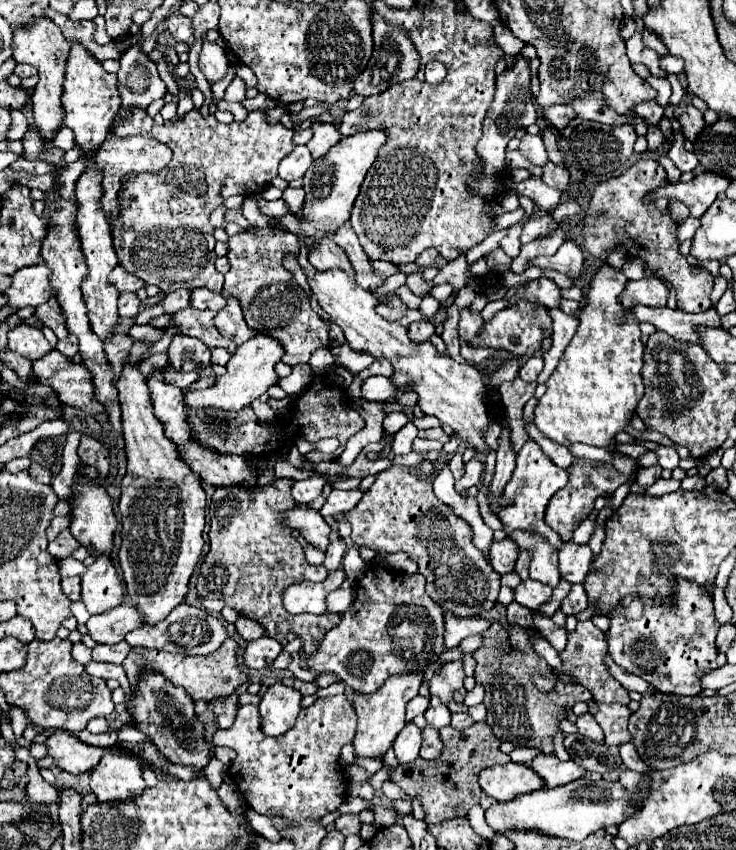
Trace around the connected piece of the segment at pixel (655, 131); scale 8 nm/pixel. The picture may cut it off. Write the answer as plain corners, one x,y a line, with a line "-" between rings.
649,128
649,132
647,132
645,138
647,138
647,142
649,142
649,150
651,150
651,152
659,150
661,144
663,144
663,134
661,134
659,128

